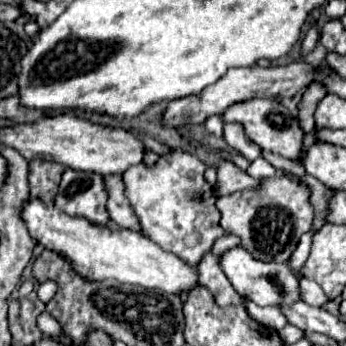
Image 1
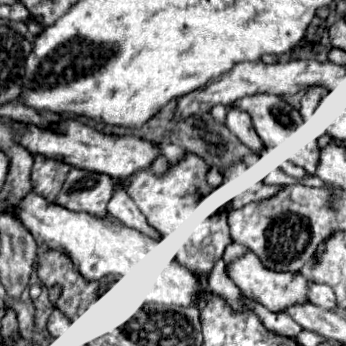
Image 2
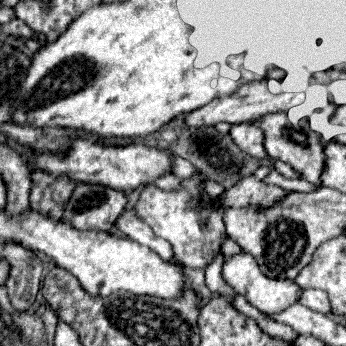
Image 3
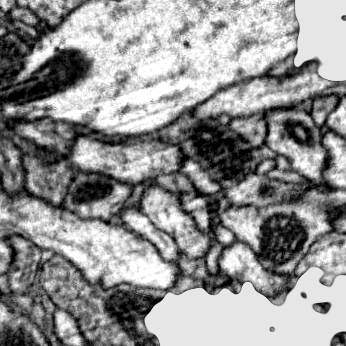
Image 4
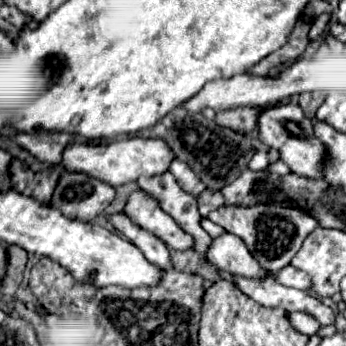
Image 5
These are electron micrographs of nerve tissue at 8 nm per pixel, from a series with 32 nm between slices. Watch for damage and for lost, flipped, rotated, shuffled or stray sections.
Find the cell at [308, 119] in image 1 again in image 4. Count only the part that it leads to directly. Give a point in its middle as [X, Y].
[323, 105]

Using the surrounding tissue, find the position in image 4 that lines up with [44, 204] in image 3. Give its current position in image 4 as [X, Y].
[43, 192]

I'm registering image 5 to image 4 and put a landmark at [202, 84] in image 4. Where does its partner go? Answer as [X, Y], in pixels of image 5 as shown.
[185, 79]

